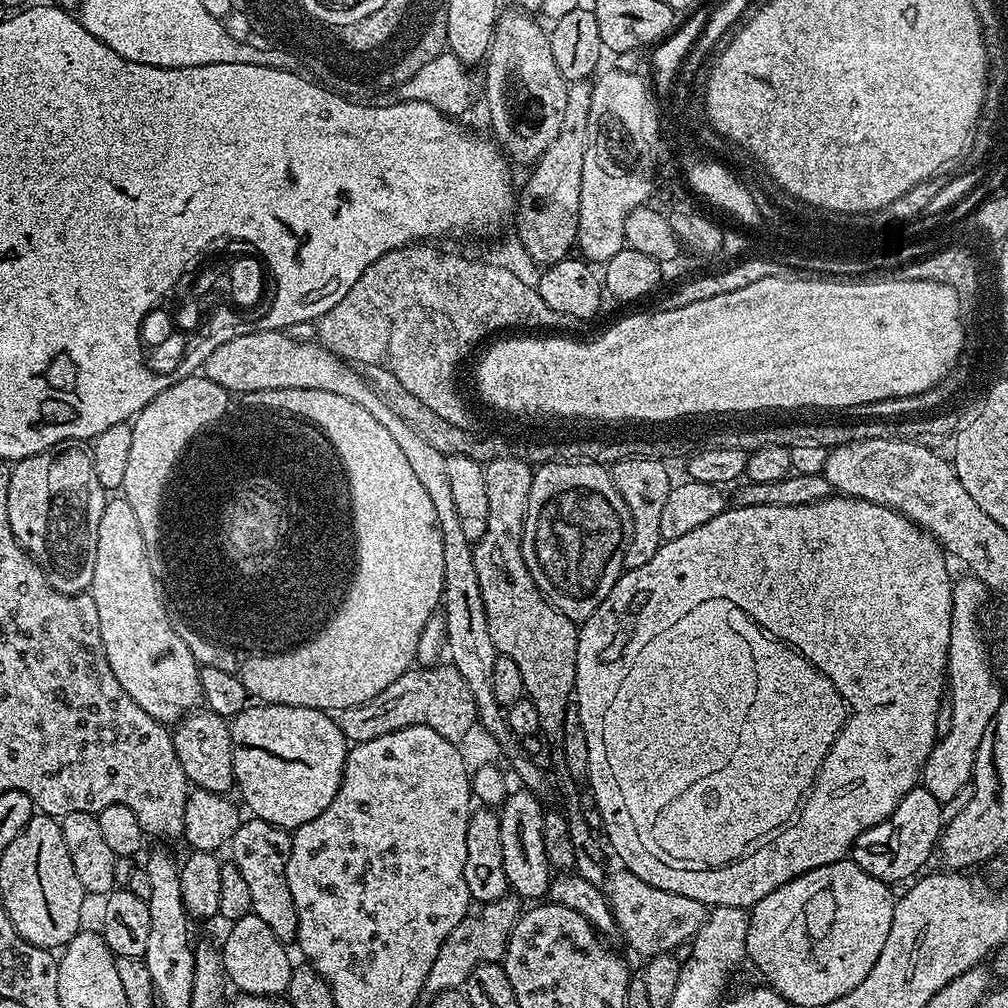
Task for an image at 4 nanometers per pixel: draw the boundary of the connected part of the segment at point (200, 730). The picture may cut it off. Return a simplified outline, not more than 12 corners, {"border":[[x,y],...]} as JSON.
{"border":[[197,710],[172,733],[191,785],[235,787],[232,728]]}

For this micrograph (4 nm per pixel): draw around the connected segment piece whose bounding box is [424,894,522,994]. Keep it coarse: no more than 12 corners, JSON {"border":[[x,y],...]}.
{"border":[[503,896],[442,942],[424,992],[463,989],[503,961],[522,904]]}

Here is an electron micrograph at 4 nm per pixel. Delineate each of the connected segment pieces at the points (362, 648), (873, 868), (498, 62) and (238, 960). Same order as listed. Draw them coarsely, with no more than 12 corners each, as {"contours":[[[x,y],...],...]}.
{"contours":[[[184,375],[122,495],[261,704],[413,667],[442,534],[326,390]],[[912,788],[852,843],[850,859],[889,886],[937,851],[940,808]],[[529,13],[497,15],[482,64],[491,135],[532,166],[568,84]],[[251,914],[231,921],[224,975],[246,996],[283,997],[294,960]]]}

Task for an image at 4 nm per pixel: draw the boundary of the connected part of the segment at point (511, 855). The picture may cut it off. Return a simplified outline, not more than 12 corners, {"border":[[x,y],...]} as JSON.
{"border":[[527,790],[498,808],[502,866],[521,901],[548,896],[546,808]]}

